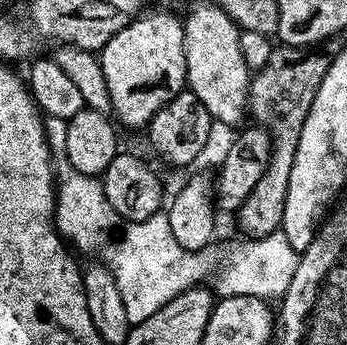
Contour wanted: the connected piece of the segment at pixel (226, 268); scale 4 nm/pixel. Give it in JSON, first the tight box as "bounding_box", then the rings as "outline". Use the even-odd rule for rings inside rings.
{"bounding_box":[44,117,298,326],"outline":[[[44,117],[44,129],[48,132],[48,149],[52,153],[56,181],[56,212],[54,214],[54,228],[65,242],[77,245],[80,249],[100,249],[99,260],[104,264],[114,277],[114,283],[118,283],[118,291],[122,291],[122,304],[126,306],[126,319],[129,326],[142,323],[154,315],[170,299],[185,293],[187,289],[195,289],[207,277],[216,273],[216,285],[214,293],[217,298],[237,297],[262,297],[265,299],[283,298],[284,293],[290,287],[290,279],[294,279],[298,254],[294,247],[286,239],[282,231],[277,231],[255,239],[241,240],[241,245],[228,245],[225,249],[219,249],[216,243],[202,247],[198,251],[186,251],[181,247],[168,226],[167,212],[161,211],[145,221],[125,221],[110,207],[110,203],[104,194],[104,186],[95,177],[87,177],[74,167],[70,167],[66,155],[66,127],[67,121],[57,117]]]}

